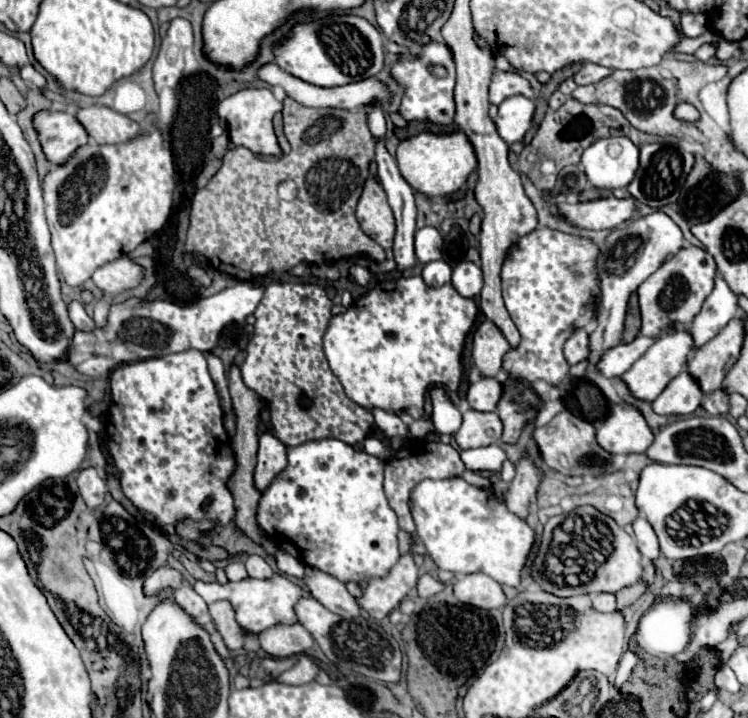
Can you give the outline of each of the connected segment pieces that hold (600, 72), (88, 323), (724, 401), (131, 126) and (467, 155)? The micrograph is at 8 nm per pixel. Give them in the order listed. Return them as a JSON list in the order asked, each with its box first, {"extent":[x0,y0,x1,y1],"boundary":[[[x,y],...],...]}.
[{"extent":[573,63,611,85],"boundary":[[[585,63],[585,67],[581,67],[575,75],[573,75],[573,81],[577,85],[589,85],[589,83],[595,83],[595,81],[601,81],[603,77],[607,77],[611,73],[611,69],[607,67],[601,67],[601,65],[595,65],[595,63]]]},{"extent":[67,301,95,329],"boundary":[[[69,301],[67,311],[69,311],[69,319],[73,321],[73,325],[77,329],[93,329],[95,327],[93,319],[87,315],[87,311],[83,309],[83,305],[79,301]]]},{"extent":[703,389,729,415],"boundary":[[[717,389],[703,399],[703,407],[709,415],[727,415],[729,413],[729,395],[723,389]]]},{"extent":[75,105,143,143],"boundary":[[[103,105],[79,107],[75,111],[75,117],[87,131],[89,139],[93,139],[95,143],[123,143],[143,133],[139,123]]]},{"extent":[397,133,477,199],"boundary":[[[419,133],[399,143],[397,165],[399,165],[403,179],[413,189],[419,189],[419,193],[433,199],[439,195],[455,193],[467,181],[469,173],[475,171],[477,159],[475,159],[471,143],[467,141],[463,133],[451,133],[451,135]]]}]

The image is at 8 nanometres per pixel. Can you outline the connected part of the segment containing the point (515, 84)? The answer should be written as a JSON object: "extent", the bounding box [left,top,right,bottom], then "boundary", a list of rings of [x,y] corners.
{"extent":[489,71,535,105],"boundary":[[[495,71],[491,85],[489,85],[489,101],[493,105],[501,105],[507,97],[513,95],[523,95],[531,101],[535,101],[535,91],[531,87],[531,83],[517,71]]]}

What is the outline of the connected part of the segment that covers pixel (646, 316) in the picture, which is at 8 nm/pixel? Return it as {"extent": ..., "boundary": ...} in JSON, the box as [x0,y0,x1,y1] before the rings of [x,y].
{"extent":[637,245,717,339],"boundary":[[[695,245],[681,247],[675,257],[665,261],[637,289],[639,305],[641,305],[641,317],[643,317],[641,335],[655,339],[671,327],[677,327],[677,325],[689,327],[701,309],[701,303],[705,301],[705,297],[713,289],[715,273],[717,273],[715,261],[705,249],[695,247]]]}

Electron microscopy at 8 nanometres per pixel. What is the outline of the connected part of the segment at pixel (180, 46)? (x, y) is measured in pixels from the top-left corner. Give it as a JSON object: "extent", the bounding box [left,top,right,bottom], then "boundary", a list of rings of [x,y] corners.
{"extent":[153,19,193,91],"boundary":[[[173,19],[171,27],[161,41],[159,55],[153,63],[153,81],[155,81],[155,91],[161,91],[165,87],[173,89],[181,75],[183,75],[183,51],[187,45],[193,43],[193,33],[191,33],[191,23],[185,19]]]}

